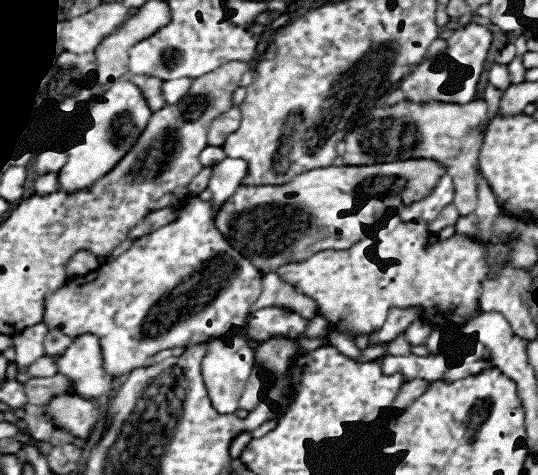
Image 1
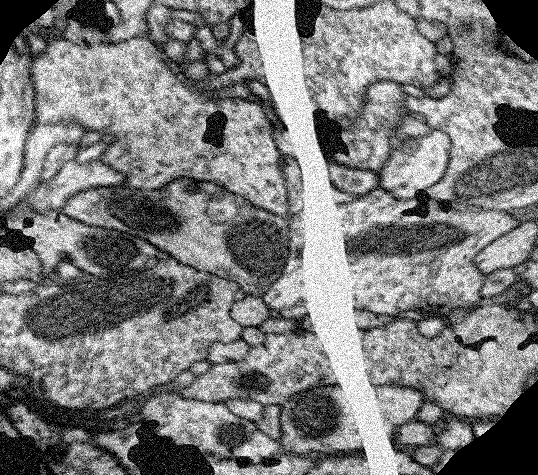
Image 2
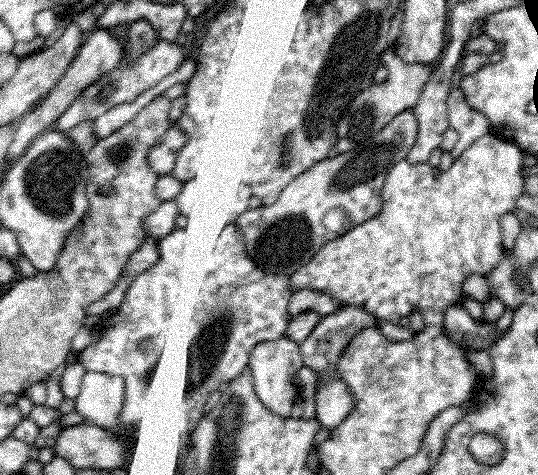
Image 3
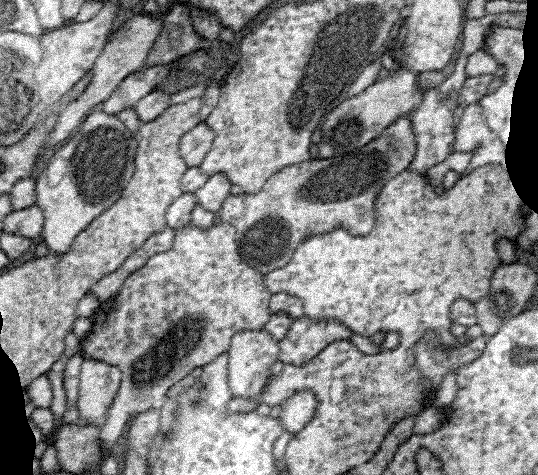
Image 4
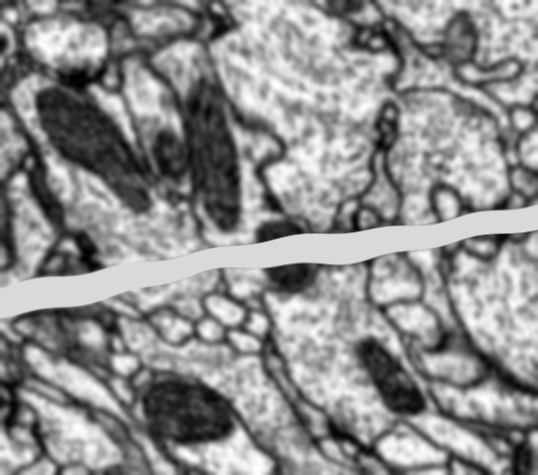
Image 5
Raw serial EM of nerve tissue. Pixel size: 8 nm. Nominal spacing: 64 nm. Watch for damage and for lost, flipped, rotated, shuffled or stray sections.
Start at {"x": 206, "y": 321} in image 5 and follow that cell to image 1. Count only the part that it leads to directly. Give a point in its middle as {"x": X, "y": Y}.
{"x": 210, "y": 155}

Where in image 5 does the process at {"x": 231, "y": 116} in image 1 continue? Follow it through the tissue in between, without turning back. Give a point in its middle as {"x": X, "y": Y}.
{"x": 174, "y": 328}

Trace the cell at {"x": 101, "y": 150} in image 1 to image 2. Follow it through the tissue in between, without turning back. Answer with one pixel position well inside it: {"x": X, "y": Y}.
{"x": 327, "y": 420}

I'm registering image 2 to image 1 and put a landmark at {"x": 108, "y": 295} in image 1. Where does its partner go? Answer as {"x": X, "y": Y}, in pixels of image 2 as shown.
{"x": 430, "y": 286}

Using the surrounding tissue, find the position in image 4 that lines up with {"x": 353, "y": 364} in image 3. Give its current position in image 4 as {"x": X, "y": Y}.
{"x": 323, "y": 369}

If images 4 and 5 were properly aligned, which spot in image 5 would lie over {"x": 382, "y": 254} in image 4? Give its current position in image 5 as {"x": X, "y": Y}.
{"x": 297, "y": 120}

